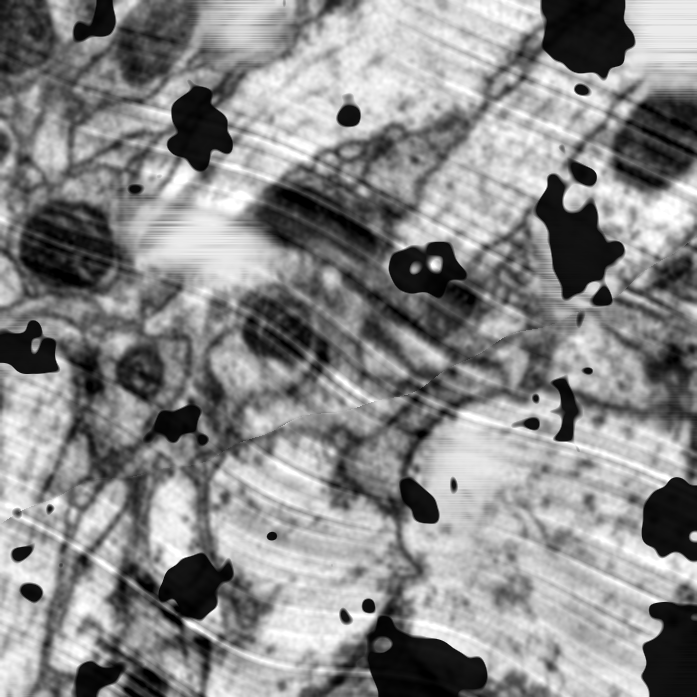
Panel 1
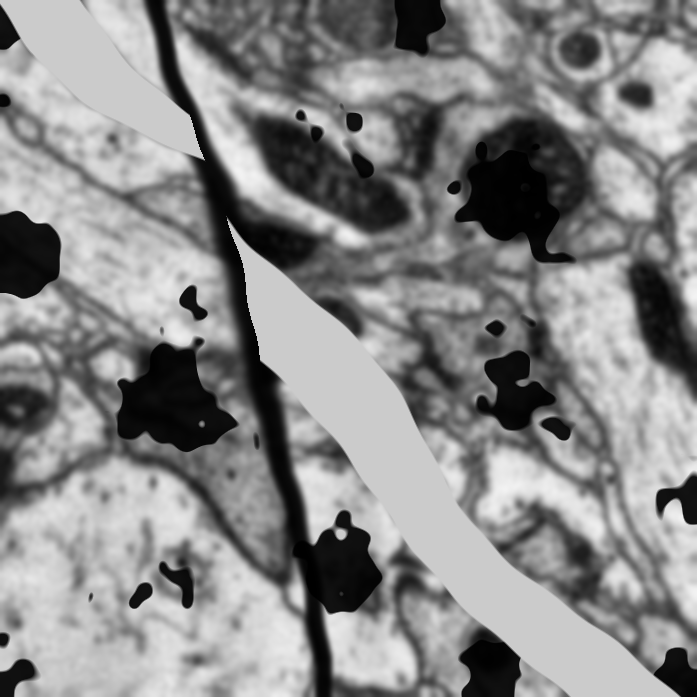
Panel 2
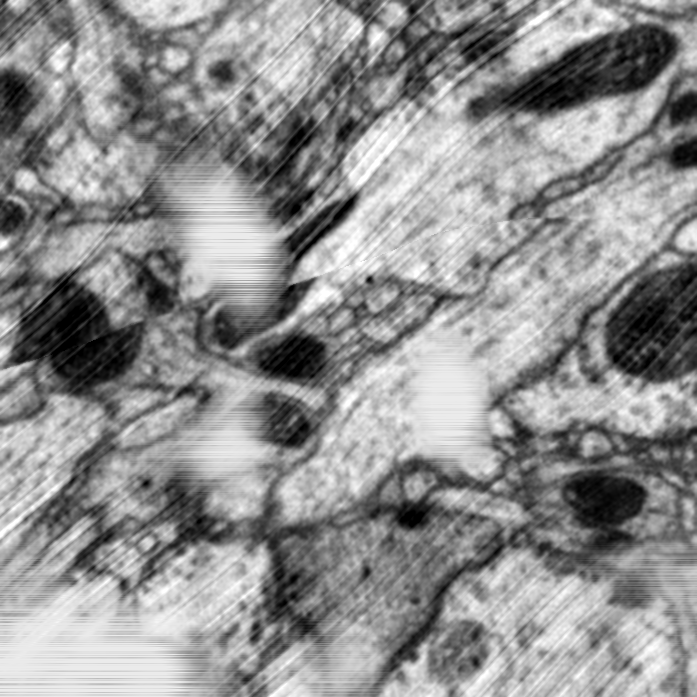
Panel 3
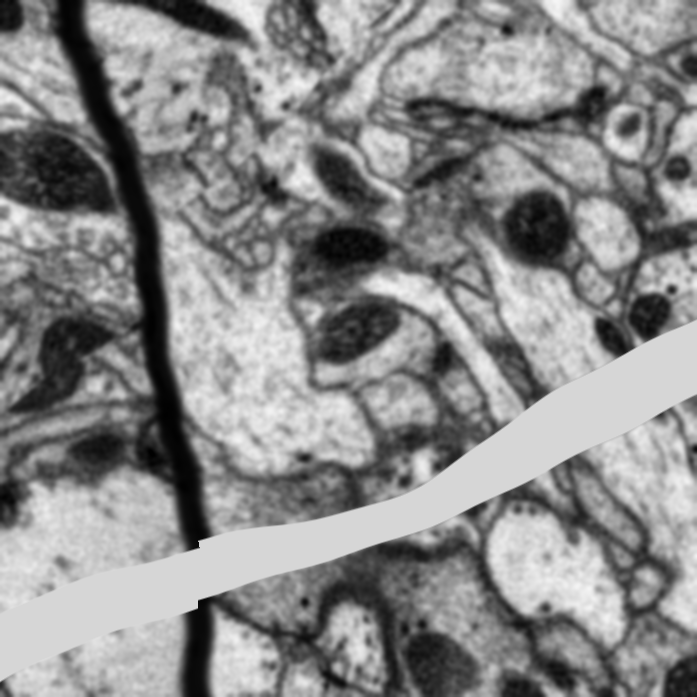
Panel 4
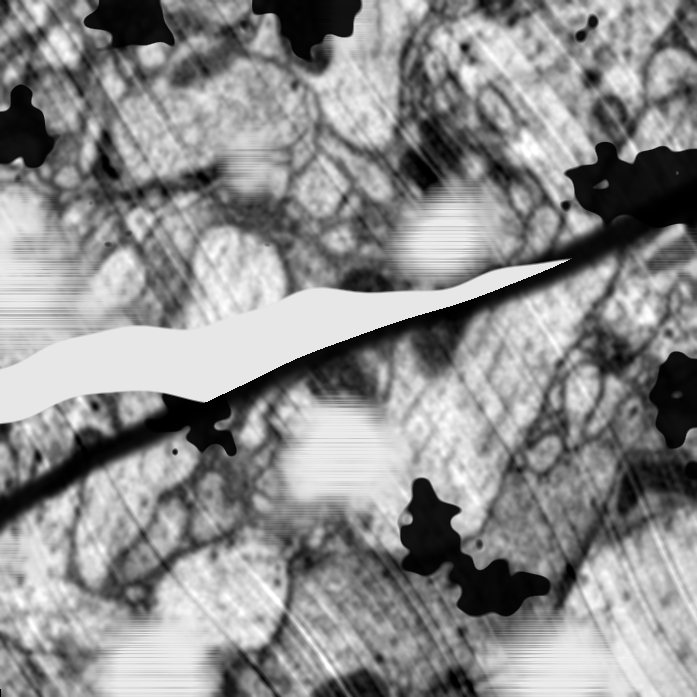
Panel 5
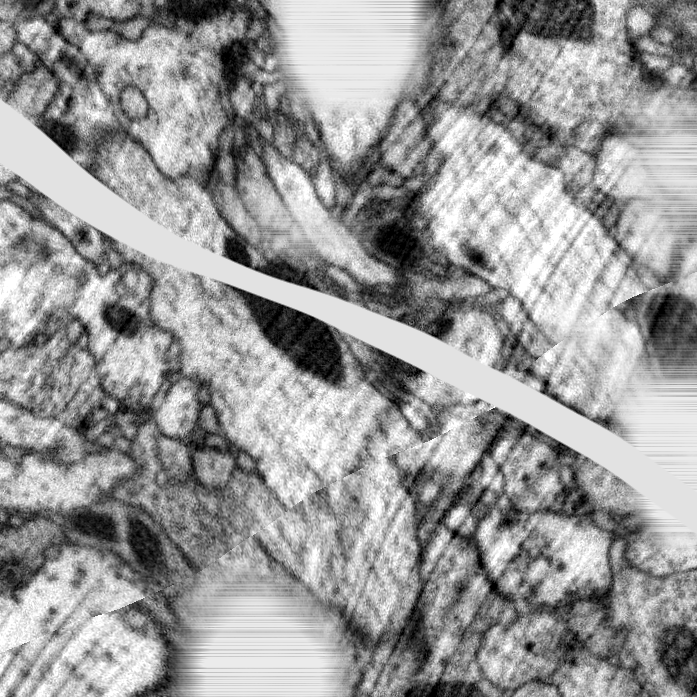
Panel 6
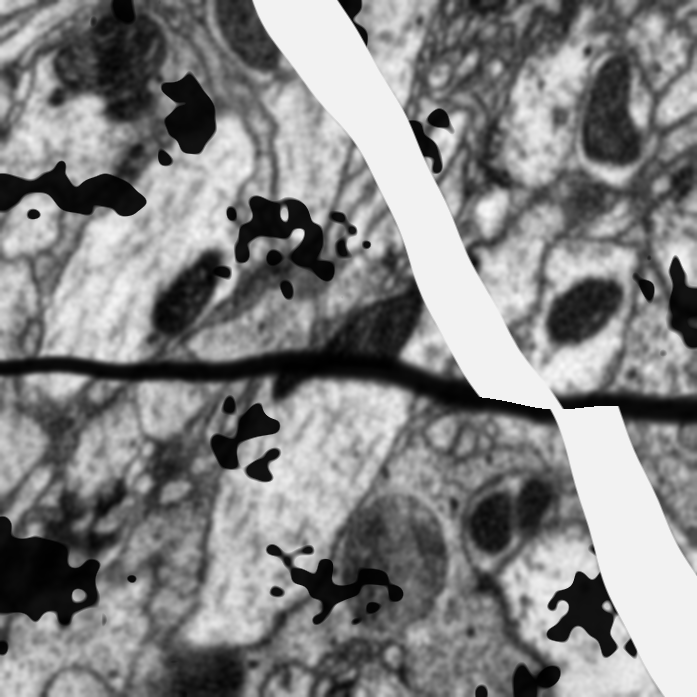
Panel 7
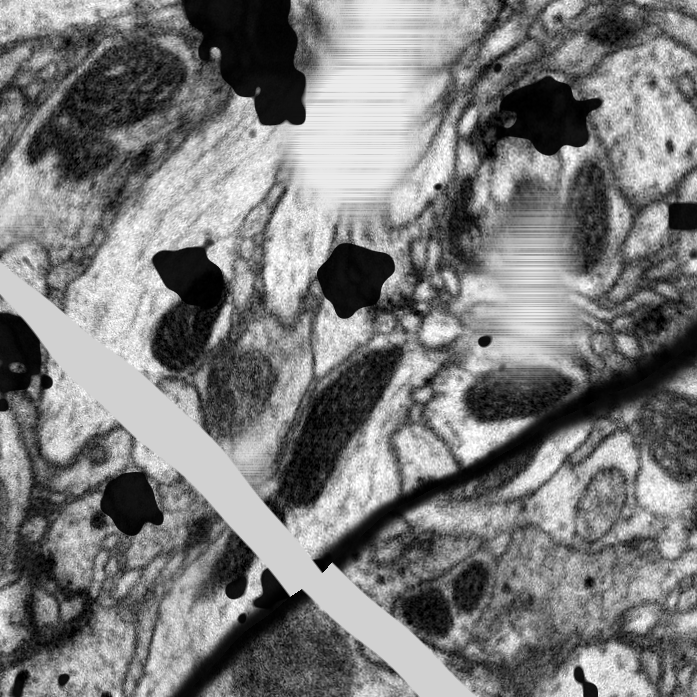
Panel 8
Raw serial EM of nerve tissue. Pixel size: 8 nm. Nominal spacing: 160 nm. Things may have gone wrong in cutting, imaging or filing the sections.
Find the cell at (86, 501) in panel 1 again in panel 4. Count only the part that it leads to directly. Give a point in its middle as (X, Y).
(614, 520)

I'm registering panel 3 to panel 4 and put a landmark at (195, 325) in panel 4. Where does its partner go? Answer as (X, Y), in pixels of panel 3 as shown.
(387, 406)

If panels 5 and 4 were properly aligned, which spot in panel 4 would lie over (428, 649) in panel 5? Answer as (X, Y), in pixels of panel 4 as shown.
(353, 607)

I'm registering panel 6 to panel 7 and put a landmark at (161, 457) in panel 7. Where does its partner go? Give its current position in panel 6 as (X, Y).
(476, 477)

